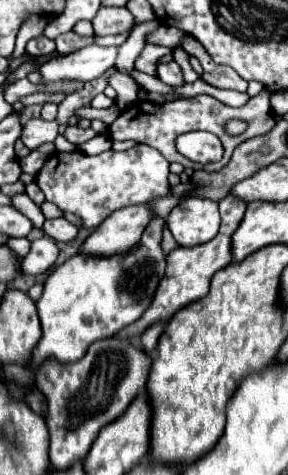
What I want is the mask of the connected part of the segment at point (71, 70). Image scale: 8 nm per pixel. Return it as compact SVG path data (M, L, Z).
M90 45L80 49L78 53L70 53L64 57L52 57L42 67L42 83L58 81L58 79L78 79L92 81L104 73L108 73L116 65L120 47L100 47Z

